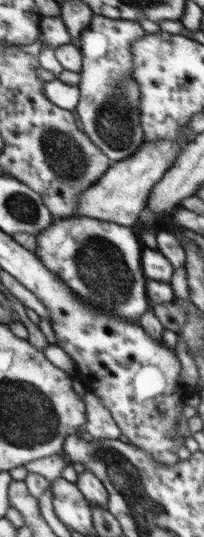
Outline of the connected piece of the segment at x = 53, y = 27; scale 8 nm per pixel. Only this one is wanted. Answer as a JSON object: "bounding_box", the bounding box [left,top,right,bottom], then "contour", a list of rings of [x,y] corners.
{"bounding_box":[19,16,72,57],"contour":[[[44,16],[42,23],[40,23],[38,41],[34,41],[34,43],[30,45],[19,45],[19,47],[23,47],[24,52],[38,57],[38,54],[40,54],[45,47],[51,47],[55,50],[56,47],[60,45],[72,43],[72,36],[68,33],[67,27],[64,25],[61,16]]]}

